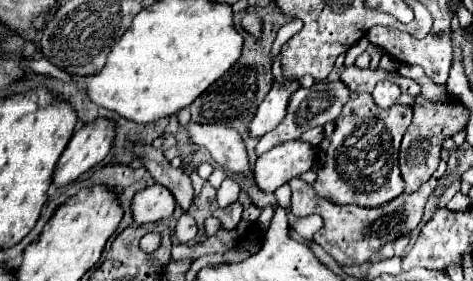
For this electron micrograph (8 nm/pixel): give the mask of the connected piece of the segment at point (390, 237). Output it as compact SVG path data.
M442 161L440 167L436 169L436 173L418 191L402 193L394 201L384 203L382 207L366 207L366 209L358 207L358 205L334 205L328 199L322 199L310 183L306 183L300 177L294 177L288 181L288 185L292 189L292 213L296 217L304 217L304 215L312 215L312 213L322 215L324 227L320 229L320 233L314 235L314 241L320 243L324 247L324 251L330 253L340 265L362 265L370 259L372 253L376 253L378 249L382 249L388 243L394 243L398 237L408 235L410 231L414 231L418 227L422 213L424 213L424 205L426 205L428 197L432 195L432 191L436 189L444 171L446 171L446 163Z

